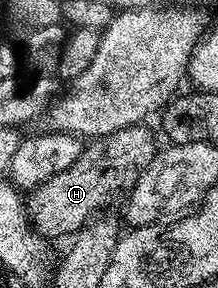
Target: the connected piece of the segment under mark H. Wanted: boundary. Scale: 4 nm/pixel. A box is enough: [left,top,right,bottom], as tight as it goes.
[27,123,159,238]

